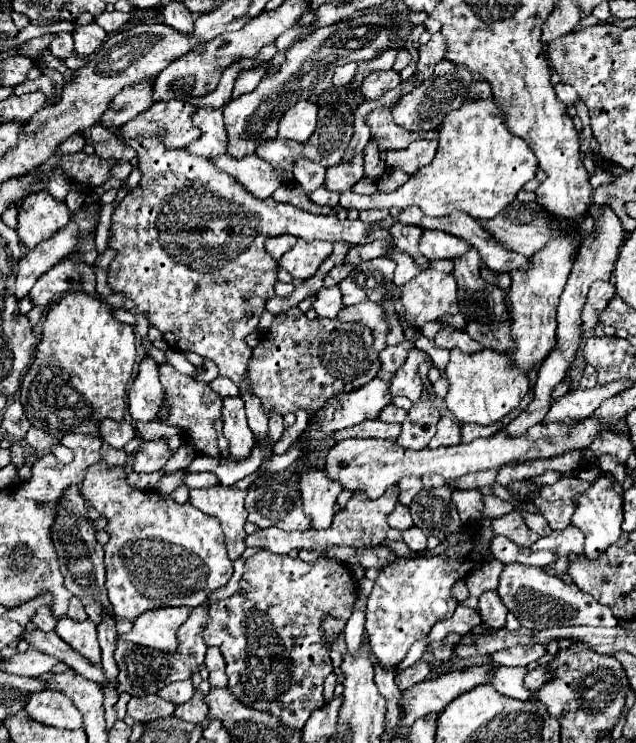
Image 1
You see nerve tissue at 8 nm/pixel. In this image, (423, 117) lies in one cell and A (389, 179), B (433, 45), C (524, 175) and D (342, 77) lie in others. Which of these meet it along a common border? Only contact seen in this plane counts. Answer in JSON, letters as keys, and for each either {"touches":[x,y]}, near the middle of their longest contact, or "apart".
{"A":"apart","B":{"touches":[433,70]},"C":{"touches":[458,106]},"D":"apart"}

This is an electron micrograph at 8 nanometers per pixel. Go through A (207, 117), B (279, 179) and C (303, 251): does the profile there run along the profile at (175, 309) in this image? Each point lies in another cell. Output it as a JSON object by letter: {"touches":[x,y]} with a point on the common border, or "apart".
{"A":{"touches":[196,154]},"B":{"touches":[238,181]},"C":{"touches":[314,240]}}

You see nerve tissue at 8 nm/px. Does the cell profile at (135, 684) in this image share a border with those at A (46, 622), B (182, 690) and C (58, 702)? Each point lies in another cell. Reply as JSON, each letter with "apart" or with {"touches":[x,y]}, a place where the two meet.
{"A":"apart","B":{"touches":[172,682]},"C":"apart"}

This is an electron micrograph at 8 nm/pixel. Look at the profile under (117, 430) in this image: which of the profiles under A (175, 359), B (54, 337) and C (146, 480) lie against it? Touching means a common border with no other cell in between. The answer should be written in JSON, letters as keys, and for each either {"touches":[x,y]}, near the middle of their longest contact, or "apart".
{"A":"apart","B":{"touches":[109,418]},"C":"apart"}

